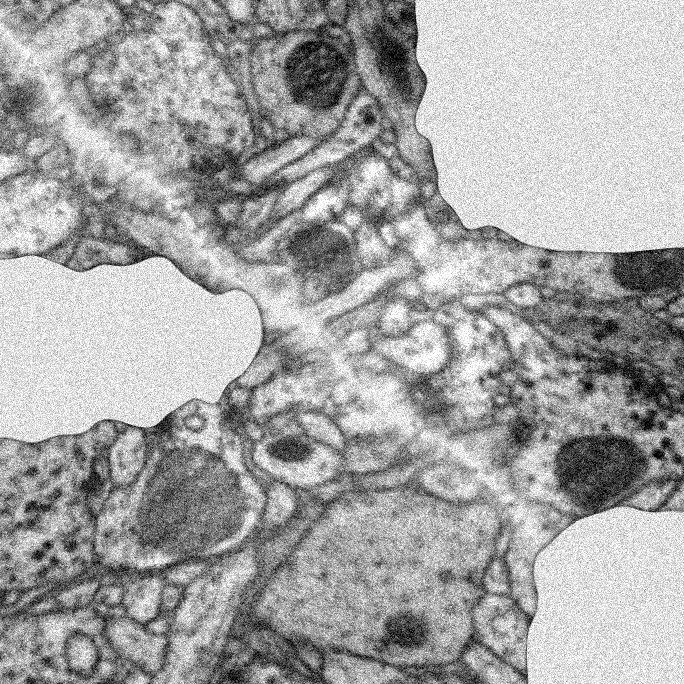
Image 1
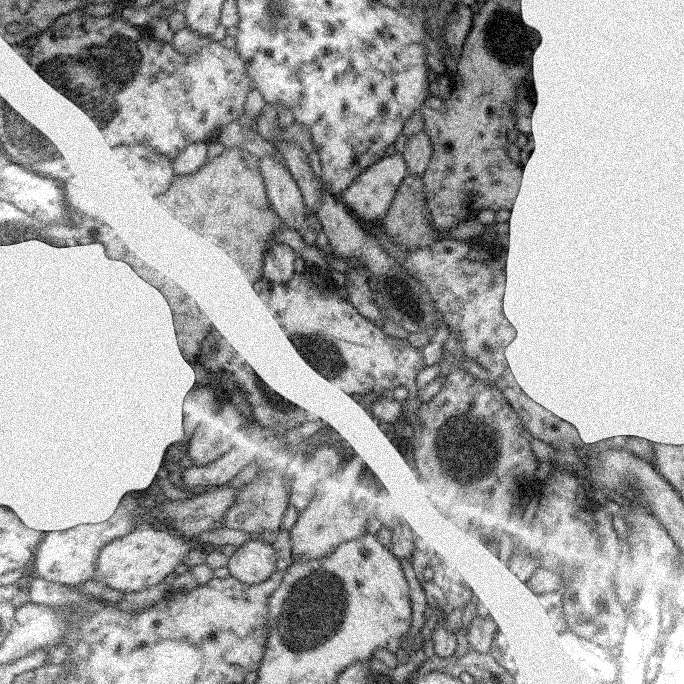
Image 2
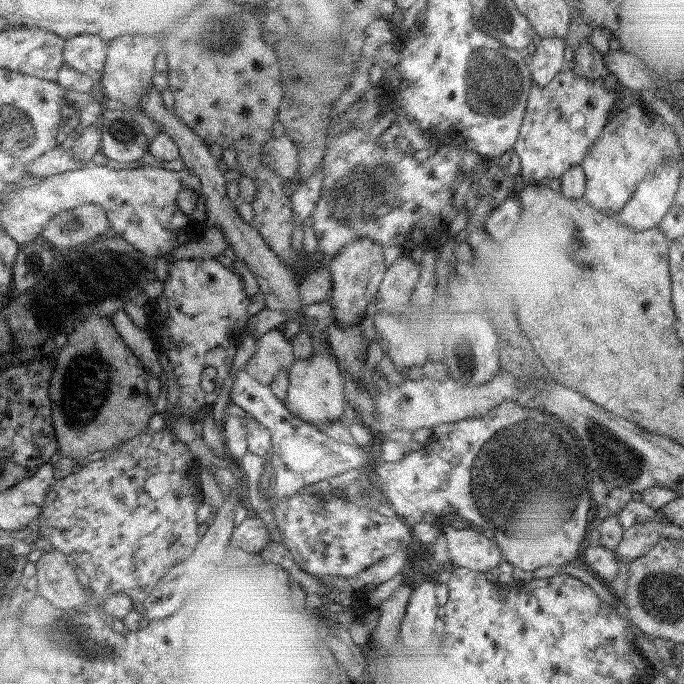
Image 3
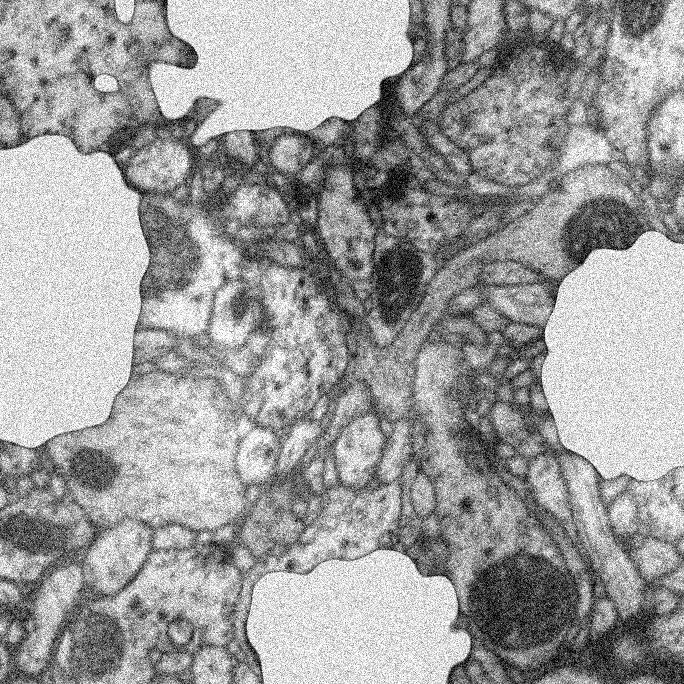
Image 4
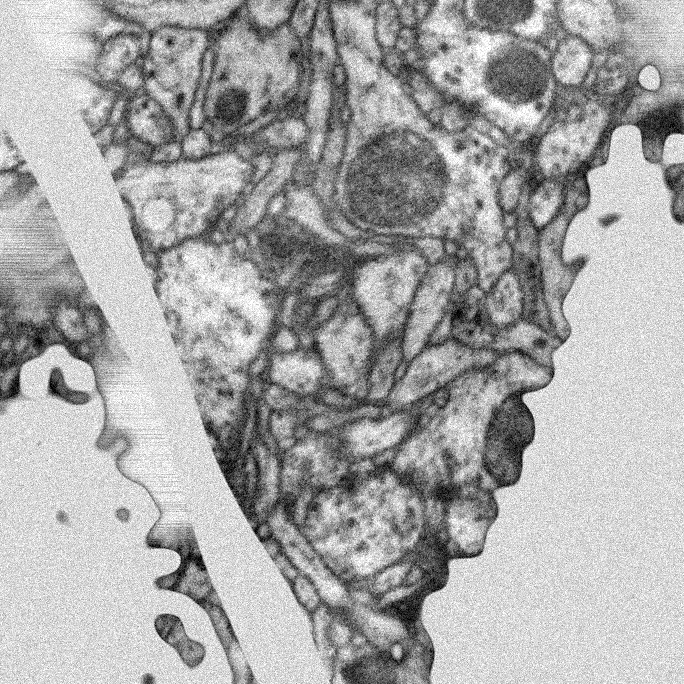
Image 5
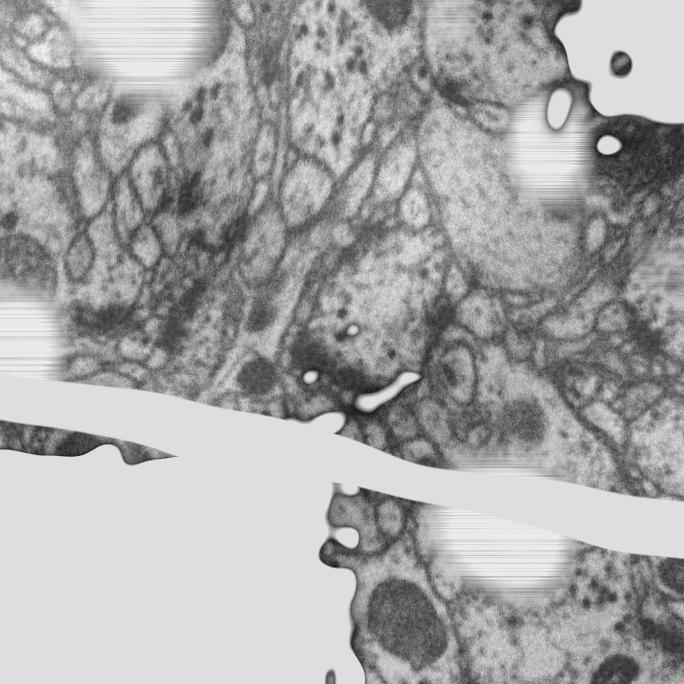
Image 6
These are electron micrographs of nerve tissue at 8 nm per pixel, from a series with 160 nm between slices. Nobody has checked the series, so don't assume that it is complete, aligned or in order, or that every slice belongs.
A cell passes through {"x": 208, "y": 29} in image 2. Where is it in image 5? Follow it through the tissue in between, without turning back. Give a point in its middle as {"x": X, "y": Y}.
{"x": 573, "y": 59}

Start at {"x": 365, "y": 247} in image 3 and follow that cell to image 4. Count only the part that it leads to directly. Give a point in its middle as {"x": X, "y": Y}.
{"x": 356, "y": 446}

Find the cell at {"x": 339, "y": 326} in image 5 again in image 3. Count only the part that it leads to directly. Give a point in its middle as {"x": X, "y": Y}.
{"x": 316, "y": 395}

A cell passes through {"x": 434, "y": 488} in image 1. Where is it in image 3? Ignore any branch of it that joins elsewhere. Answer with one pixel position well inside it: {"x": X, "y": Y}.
{"x": 504, "y": 220}

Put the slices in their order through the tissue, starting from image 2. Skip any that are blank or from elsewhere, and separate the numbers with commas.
2, 6, 4, 1, 3, 5

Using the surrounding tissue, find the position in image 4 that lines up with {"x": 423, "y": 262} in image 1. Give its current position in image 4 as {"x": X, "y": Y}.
{"x": 420, "y": 390}

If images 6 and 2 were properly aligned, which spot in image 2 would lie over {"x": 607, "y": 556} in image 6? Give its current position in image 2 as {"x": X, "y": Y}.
{"x": 53, "y": 594}

